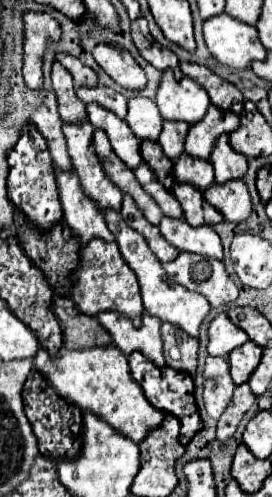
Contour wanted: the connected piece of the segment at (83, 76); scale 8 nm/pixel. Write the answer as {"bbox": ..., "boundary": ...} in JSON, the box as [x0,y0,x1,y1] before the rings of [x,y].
{"bbox":[56,53,98,87],"boundary":[[[58,53],[56,59],[58,59],[60,65],[66,67],[66,69],[70,71],[70,75],[74,77],[74,87],[96,87],[96,85],[98,85],[96,73],[94,73],[90,67],[82,65],[78,59],[68,57],[68,55],[62,55],[62,53]]]}

